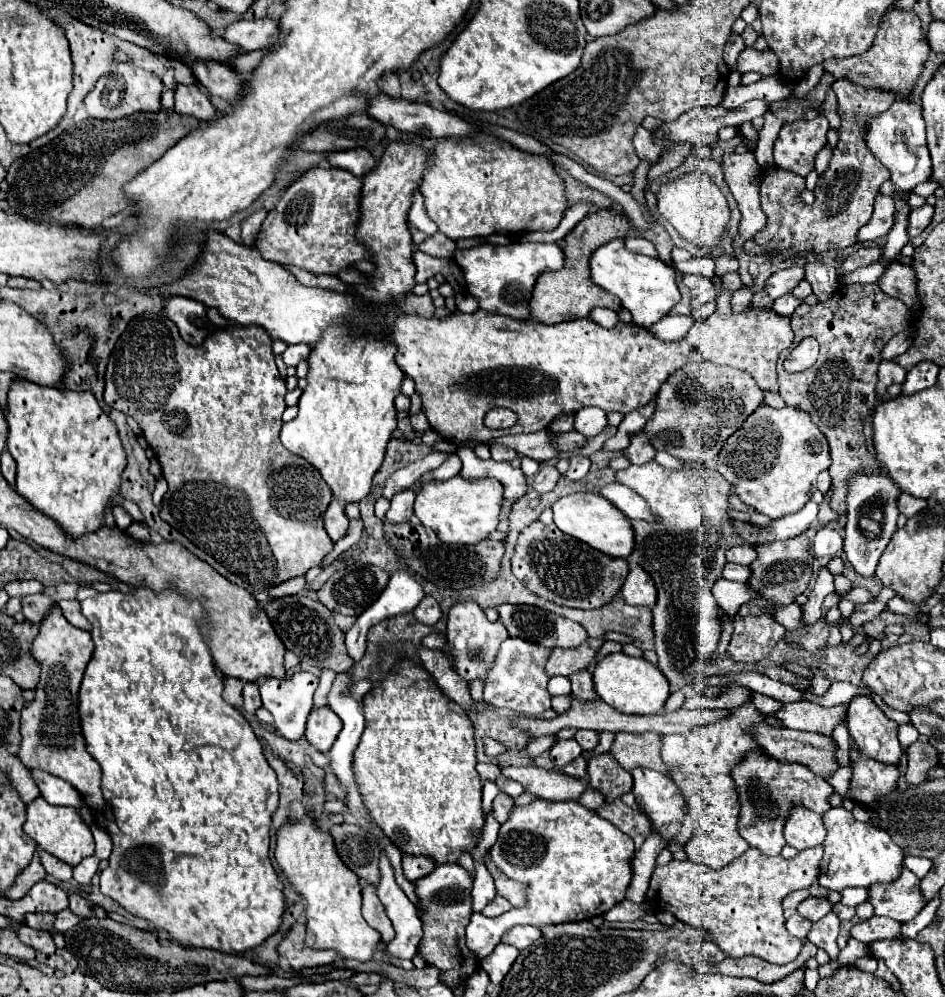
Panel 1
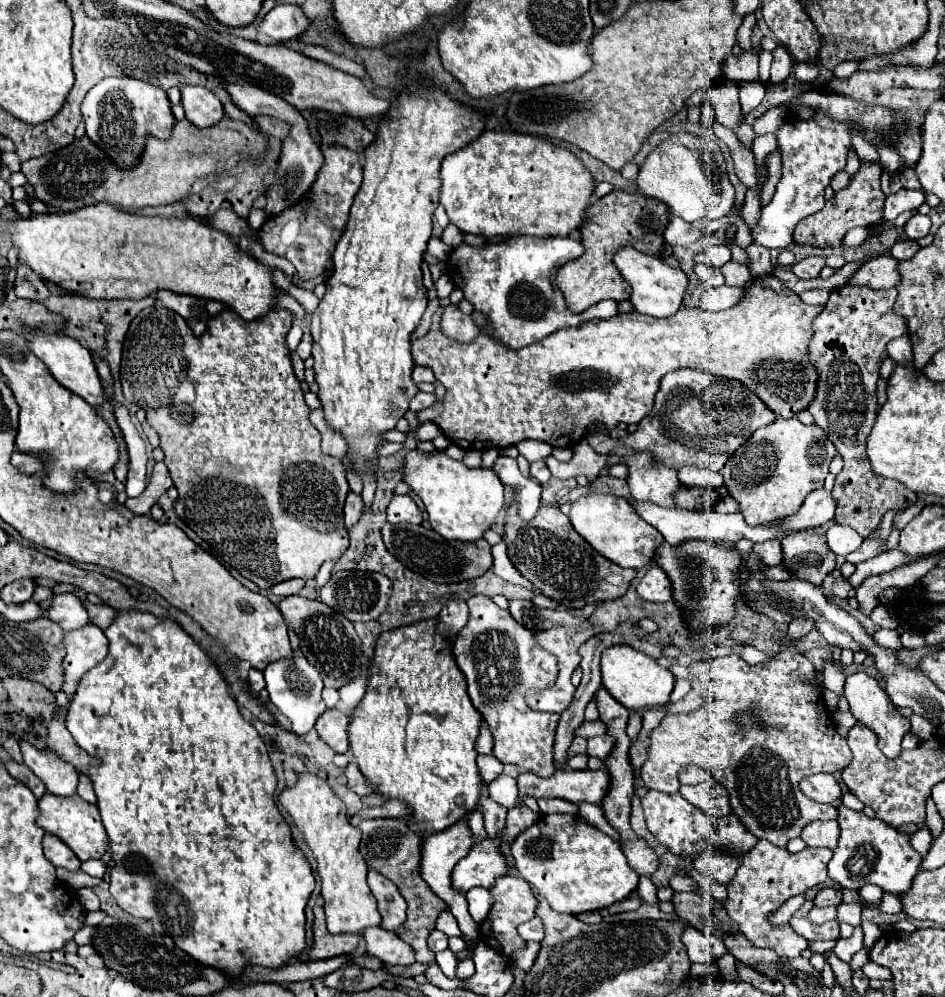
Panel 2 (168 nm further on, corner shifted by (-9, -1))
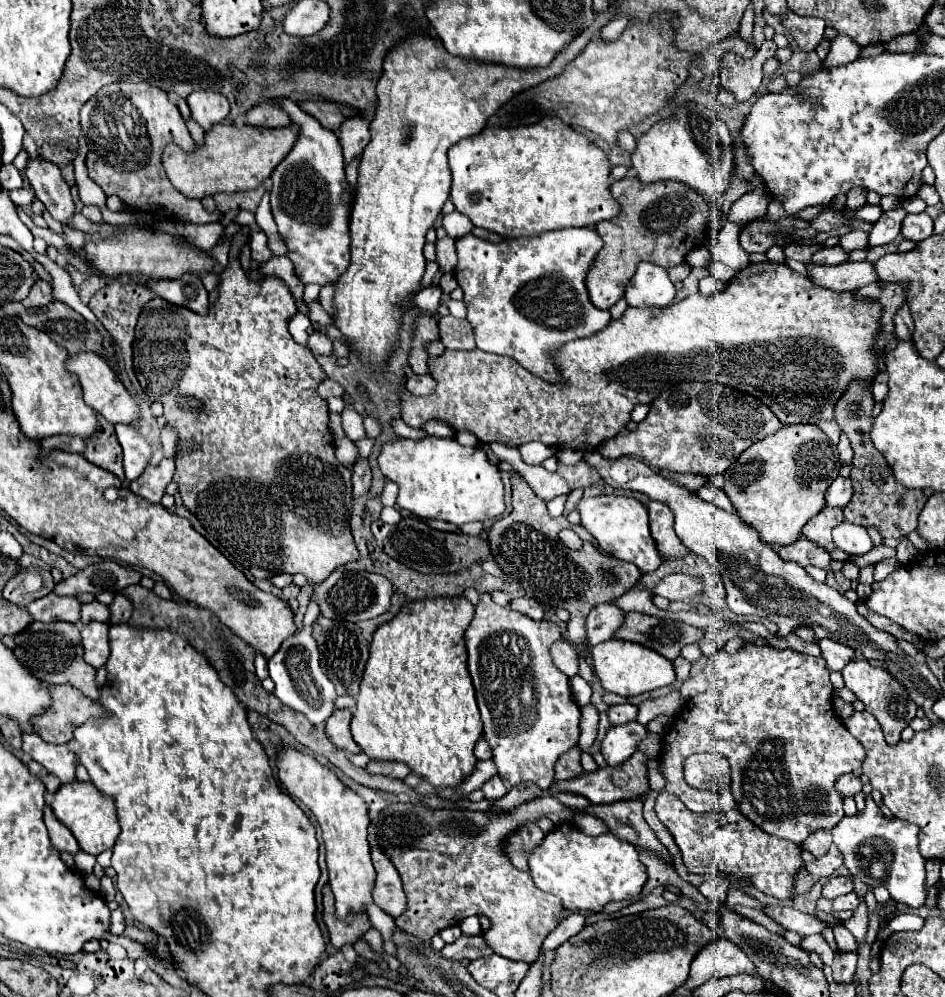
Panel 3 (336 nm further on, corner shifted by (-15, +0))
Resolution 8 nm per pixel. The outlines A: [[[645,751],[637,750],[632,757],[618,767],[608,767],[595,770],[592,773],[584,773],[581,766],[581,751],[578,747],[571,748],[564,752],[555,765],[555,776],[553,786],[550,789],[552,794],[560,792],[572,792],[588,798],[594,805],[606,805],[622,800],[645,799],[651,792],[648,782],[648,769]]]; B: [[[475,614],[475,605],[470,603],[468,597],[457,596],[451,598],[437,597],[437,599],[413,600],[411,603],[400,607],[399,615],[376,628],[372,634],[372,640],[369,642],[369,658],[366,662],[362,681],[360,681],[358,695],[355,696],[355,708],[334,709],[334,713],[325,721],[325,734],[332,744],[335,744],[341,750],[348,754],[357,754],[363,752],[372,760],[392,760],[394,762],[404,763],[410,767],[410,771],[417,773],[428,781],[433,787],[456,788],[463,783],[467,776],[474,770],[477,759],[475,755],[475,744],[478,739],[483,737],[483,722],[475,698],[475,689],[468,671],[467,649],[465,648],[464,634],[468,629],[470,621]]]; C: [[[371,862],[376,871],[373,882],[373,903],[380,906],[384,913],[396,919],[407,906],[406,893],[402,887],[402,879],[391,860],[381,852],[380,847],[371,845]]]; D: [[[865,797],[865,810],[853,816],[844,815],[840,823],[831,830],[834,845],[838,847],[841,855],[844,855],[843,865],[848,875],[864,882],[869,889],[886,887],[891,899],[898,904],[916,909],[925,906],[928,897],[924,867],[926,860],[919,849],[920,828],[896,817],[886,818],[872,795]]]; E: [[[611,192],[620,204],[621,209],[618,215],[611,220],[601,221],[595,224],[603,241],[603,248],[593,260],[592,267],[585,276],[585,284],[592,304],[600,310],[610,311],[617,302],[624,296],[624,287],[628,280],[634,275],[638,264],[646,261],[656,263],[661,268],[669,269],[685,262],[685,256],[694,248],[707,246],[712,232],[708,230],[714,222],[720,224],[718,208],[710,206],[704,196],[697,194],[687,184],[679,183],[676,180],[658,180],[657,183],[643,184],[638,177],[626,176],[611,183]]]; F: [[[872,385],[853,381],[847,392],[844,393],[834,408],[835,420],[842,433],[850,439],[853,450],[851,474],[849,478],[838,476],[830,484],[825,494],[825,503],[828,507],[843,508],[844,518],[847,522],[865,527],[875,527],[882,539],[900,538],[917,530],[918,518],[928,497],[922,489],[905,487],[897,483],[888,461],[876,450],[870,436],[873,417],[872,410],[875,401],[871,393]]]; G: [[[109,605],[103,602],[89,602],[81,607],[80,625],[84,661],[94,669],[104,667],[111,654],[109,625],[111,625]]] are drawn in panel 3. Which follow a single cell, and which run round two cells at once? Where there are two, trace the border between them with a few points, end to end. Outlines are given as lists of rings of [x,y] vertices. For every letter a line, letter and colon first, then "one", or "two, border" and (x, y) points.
A: two, border (583, 773), (569, 780), (553, 783)
B: two, border (353, 710), (350, 718), (350, 732), (361, 750)
C: one
D: one
E: one
F: two, border (849, 478), (852, 481), (853, 492), (843, 509)
G: two, border (108, 625), (92, 620), (80, 626)

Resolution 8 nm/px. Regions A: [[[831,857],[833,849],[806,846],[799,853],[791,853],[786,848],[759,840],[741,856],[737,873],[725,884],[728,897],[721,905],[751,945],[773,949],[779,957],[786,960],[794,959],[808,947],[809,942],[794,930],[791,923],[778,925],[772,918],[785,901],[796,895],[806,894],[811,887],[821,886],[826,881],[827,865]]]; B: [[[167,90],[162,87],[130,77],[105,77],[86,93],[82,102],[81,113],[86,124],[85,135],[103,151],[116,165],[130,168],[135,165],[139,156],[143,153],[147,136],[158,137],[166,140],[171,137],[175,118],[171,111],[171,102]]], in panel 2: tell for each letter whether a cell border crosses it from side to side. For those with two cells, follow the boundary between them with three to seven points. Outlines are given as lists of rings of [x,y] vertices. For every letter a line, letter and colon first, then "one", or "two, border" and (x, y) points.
A: one
B: one

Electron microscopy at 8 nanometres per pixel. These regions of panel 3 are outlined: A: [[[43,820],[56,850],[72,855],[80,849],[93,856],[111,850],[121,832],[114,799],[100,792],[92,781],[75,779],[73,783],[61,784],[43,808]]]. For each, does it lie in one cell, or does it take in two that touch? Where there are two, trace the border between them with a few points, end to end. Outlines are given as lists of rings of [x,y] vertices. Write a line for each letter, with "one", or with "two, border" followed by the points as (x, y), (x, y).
A: two, border (48, 802), (53, 814), (75, 837), (81, 848)

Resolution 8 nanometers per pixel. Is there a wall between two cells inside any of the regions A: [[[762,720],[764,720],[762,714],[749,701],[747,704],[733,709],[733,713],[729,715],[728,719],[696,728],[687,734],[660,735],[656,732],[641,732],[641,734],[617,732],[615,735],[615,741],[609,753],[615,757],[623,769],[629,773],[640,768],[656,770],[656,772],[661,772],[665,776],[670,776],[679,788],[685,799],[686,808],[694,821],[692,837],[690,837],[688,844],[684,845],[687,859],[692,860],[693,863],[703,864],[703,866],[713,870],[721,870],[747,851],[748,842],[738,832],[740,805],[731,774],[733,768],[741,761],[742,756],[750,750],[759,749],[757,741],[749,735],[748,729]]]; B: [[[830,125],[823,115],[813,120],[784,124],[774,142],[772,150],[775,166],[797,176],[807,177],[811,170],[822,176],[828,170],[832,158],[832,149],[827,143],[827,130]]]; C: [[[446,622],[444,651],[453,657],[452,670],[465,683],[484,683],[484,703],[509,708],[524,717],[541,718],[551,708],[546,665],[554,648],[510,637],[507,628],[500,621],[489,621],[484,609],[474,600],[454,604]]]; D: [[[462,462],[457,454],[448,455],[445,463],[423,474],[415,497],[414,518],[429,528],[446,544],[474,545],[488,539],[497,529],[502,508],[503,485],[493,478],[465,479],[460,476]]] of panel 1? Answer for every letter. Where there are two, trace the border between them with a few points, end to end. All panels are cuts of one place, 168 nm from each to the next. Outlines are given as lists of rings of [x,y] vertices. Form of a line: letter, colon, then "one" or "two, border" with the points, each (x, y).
A: two, border (663, 735), (661, 738), (660, 754), (673, 768), (670, 775)
B: two, border (827, 145), (815, 156), (813, 162), (814, 169)
C: two, border (510, 637), (500, 645), (494, 664), (488, 671), (486, 680), (483, 682)
D: two, border (459, 474), (457, 473), (447, 479), (420, 481)

